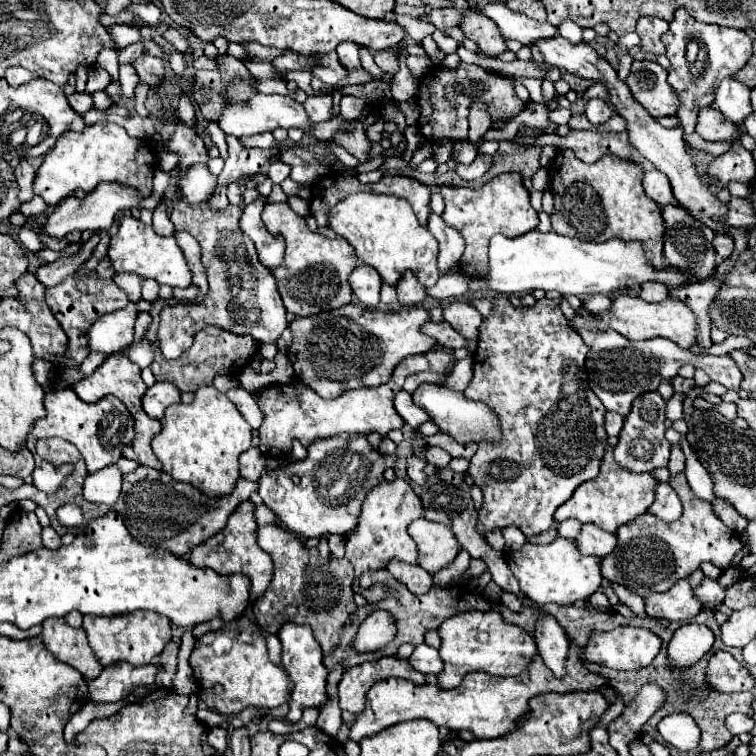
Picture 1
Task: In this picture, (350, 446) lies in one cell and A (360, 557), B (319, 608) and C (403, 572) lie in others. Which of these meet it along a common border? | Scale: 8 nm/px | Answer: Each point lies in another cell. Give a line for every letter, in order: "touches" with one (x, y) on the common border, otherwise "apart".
A: touches (361, 506)
B: touches (291, 531)
C: apart

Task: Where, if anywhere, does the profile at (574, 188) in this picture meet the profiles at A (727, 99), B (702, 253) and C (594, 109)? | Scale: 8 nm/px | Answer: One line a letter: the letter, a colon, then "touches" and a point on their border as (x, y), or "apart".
A: apart
B: touches (663, 236)
C: apart

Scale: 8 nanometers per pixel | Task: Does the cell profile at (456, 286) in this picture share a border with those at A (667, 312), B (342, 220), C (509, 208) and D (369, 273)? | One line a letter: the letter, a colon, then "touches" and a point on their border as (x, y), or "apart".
A: apart
B: touches (435, 282)
C: touches (464, 273)
D: apart

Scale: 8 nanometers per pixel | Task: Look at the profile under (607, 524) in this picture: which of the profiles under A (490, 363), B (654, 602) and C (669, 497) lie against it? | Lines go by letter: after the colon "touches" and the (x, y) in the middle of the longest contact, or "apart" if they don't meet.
A: touches (580, 485)
B: apart
C: touches (653, 498)

